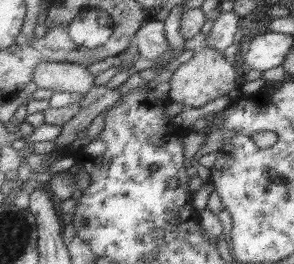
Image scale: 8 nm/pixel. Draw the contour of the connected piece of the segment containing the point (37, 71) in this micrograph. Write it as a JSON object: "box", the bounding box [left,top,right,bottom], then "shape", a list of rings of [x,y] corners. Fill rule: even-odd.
{"box":[32,61,94,95],"shape":[[[42,61],[34,67],[32,81],[37,88],[53,92],[69,91],[84,95],[94,87],[94,76],[88,74],[88,67],[72,63]]]}

